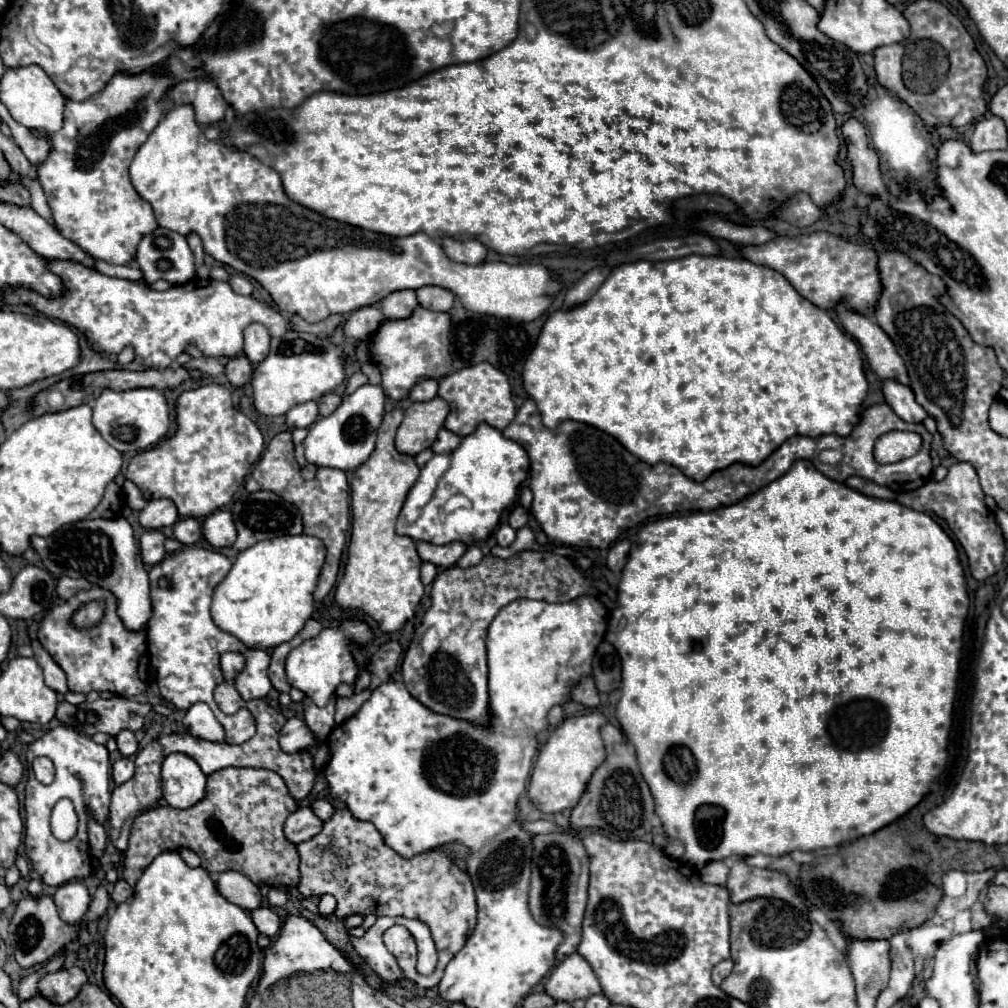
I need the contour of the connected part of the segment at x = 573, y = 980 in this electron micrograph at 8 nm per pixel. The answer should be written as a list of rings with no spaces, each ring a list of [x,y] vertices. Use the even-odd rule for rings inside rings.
[[[575,952],[551,972],[551,976],[545,980],[545,992],[553,1000],[573,1002],[601,994],[601,986],[587,960]]]

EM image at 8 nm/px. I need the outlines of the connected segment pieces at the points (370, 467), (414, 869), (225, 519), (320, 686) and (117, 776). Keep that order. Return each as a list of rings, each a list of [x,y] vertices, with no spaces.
[[[391,410],[385,414],[383,424],[379,426],[375,452],[353,472],[353,532],[343,578],[335,588],[335,604],[339,608],[363,610],[363,614],[379,624],[379,630],[383,634],[397,632],[409,618],[413,618],[415,608],[423,596],[423,584],[419,578],[421,558],[415,550],[415,542],[407,536],[395,534],[395,520],[403,508],[409,488],[419,476],[419,468],[413,456],[399,454],[393,444],[401,420],[401,410]]]
[[[347,808],[337,810],[333,814],[333,818],[329,822],[325,822],[323,830],[315,838],[297,846],[297,852],[301,856],[301,882],[297,888],[307,898],[323,896],[323,894],[315,894],[315,888],[317,888],[317,884],[323,886],[323,874],[327,872],[327,852],[329,852],[329,892],[327,894],[333,894],[337,898],[339,920],[343,920],[347,914],[365,914],[365,916],[375,914],[375,916],[405,916],[405,918],[417,918],[421,922],[425,922],[431,930],[431,936],[433,936],[433,942],[435,942],[435,948],[439,954],[439,962],[437,962],[437,968],[433,974],[407,976],[407,978],[413,980],[415,984],[419,984],[421,988],[435,988],[439,984],[445,966],[465,946],[473,926],[476,926],[477,923],[476,897],[469,874],[459,870],[453,860],[449,860],[449,862],[445,862],[445,866],[441,866],[437,862],[437,858],[425,856],[425,852],[411,860],[401,858],[389,846],[385,846],[381,834],[377,832],[377,828],[371,822],[355,820]]]
[[[215,510],[213,514],[209,514],[203,522],[203,534],[213,548],[233,546],[237,538],[237,530],[231,510]]]
[[[343,622],[341,628],[325,628],[319,636],[305,640],[301,646],[293,648],[287,658],[287,680],[293,688],[299,688],[309,696],[317,706],[325,706],[329,696],[341,682],[353,684],[357,678],[357,664],[349,652],[349,642],[367,644],[373,640],[373,634],[365,622]]]
[[[119,758],[115,764],[113,764],[113,782],[119,786],[123,782],[127,782],[131,776],[135,774],[135,764],[133,764],[133,758]]]

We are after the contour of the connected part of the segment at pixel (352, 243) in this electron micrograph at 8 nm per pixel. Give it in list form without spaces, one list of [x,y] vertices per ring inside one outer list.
[[[175,104],[165,112],[157,128],[133,158],[131,182],[139,196],[151,204],[159,226],[179,234],[197,232],[207,254],[229,264],[237,272],[255,278],[271,294],[279,310],[301,314],[307,322],[321,322],[331,314],[347,314],[363,306],[373,306],[395,290],[417,290],[421,286],[439,286],[453,292],[461,304],[475,314],[497,316],[513,322],[533,322],[553,304],[555,294],[561,290],[561,280],[541,264],[457,264],[449,260],[443,248],[425,232],[405,238],[385,236],[383,240],[383,234],[325,218],[289,200],[279,174],[271,166],[259,162],[249,152],[209,142],[195,122],[195,110],[189,104]]]

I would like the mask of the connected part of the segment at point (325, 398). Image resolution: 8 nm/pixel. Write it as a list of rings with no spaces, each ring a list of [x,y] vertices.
[[[329,392],[329,394],[323,394],[317,400],[317,404],[319,404],[319,416],[329,416],[341,404],[341,396],[335,392]]]

